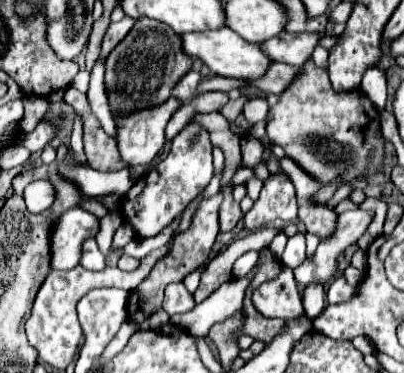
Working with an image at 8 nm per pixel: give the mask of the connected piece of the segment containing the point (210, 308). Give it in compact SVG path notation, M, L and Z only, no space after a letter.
M254 266L242 278L232 278L232 280L224 282L218 290L214 290L204 302L196 304L190 312L172 316L170 324L174 324L176 328L180 328L192 336L204 338L212 324L218 324L218 320L226 320L226 316L230 316L230 312L238 312L238 308L242 308L244 292L250 286L256 272L258 272L258 266Z

